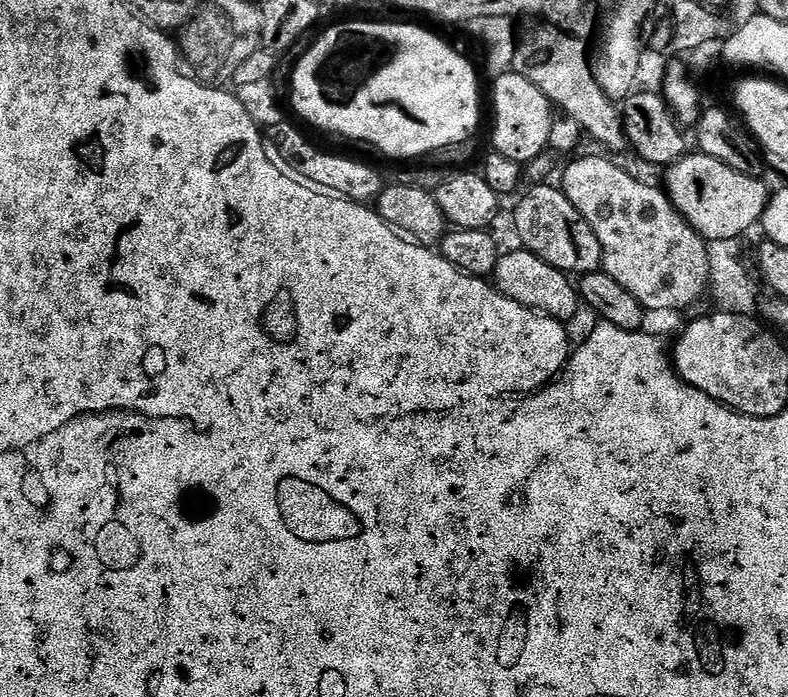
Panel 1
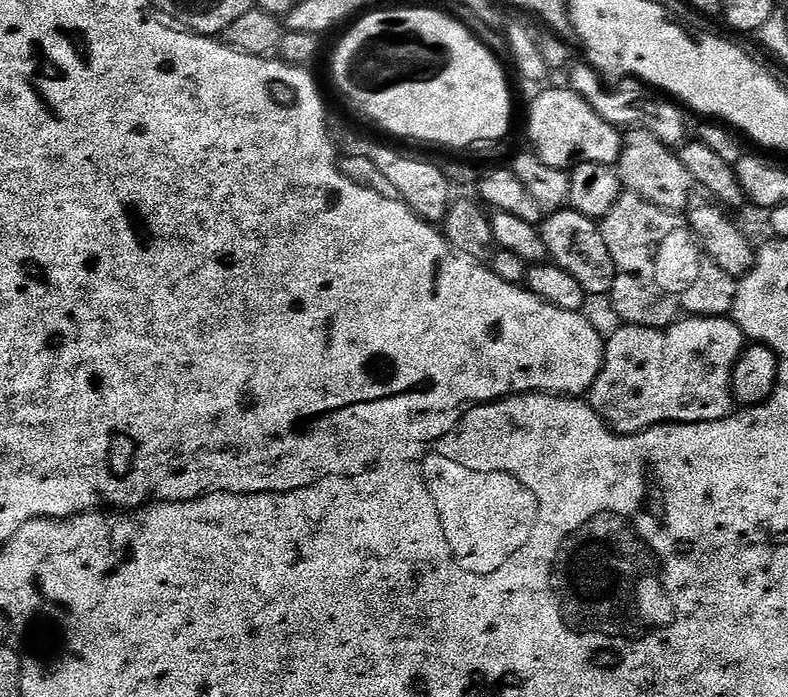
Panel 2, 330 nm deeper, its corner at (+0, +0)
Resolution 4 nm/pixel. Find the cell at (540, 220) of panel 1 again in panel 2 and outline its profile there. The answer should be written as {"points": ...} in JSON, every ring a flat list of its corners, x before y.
{"points":[[569,206,545,215,539,229,542,242,546,242,548,260,566,270,566,274,571,274,577,280,578,286,582,286,584,293,589,297,607,297,611,293,617,271,614,258,610,258,610,250,606,250,606,242,597,221,578,214]]}

